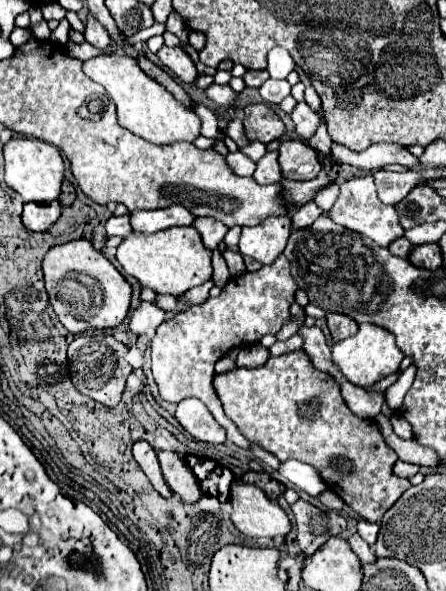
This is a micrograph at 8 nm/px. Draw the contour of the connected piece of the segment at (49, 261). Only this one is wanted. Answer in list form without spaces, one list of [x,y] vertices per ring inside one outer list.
[[[89,240],[53,246],[43,260],[43,274],[49,302],[55,304],[61,324],[69,332],[81,334],[87,326],[107,330],[119,326],[125,320],[131,306],[133,288],[123,278],[123,274],[99,250],[93,248]]]

